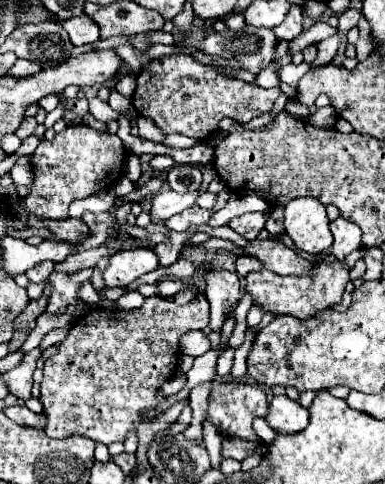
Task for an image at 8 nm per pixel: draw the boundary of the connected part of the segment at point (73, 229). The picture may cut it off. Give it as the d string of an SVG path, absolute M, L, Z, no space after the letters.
M29 215L29 227L47 227L57 239L79 239L79 231L87 231L87 235L91 237L91 229L83 219L43 221L43 219L35 219L35 215Z

